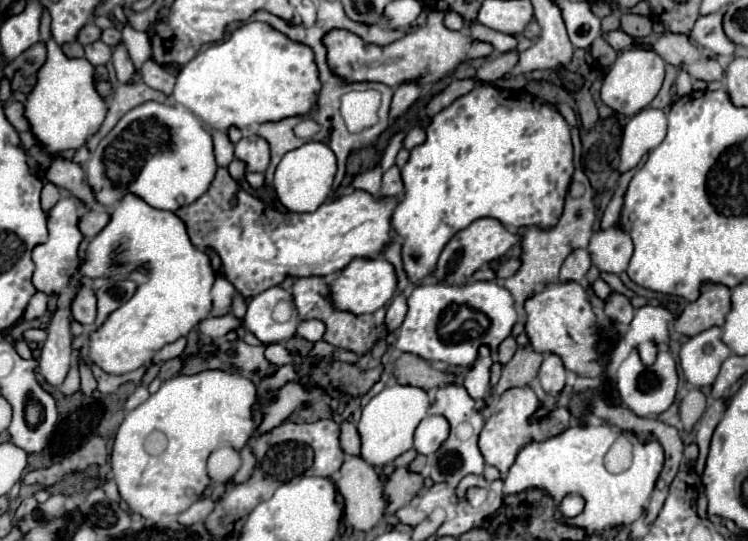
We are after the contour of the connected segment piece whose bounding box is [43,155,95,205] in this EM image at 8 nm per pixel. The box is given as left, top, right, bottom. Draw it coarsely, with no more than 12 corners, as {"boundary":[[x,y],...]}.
{"boundary":[[55,155],[47,181],[67,189],[83,203],[95,205],[83,169]]}

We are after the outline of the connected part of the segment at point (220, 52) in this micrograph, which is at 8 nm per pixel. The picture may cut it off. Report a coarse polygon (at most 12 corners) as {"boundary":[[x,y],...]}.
{"boundary":[[247,21],[181,67],[207,127],[309,115],[309,45]]}

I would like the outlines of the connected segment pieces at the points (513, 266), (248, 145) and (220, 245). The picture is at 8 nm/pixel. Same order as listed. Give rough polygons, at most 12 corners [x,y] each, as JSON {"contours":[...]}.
{"contours":[[[521,259],[499,265],[497,277],[507,279],[521,267]],[[249,133],[235,145],[235,157],[247,171],[263,173],[269,143]],[[225,167],[177,209],[253,297],[379,257],[397,199],[279,213]]]}

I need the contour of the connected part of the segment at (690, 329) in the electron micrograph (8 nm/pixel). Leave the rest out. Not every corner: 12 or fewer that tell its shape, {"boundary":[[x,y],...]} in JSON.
{"boundary":[[705,283],[675,321],[681,335],[721,327],[731,289]]}

